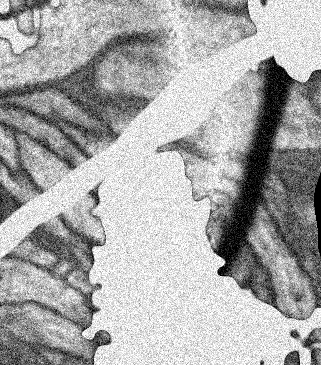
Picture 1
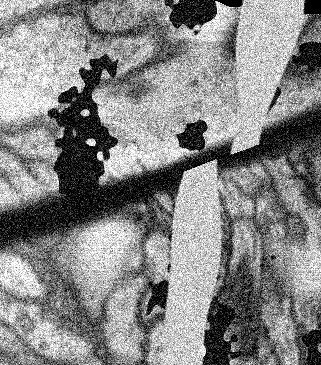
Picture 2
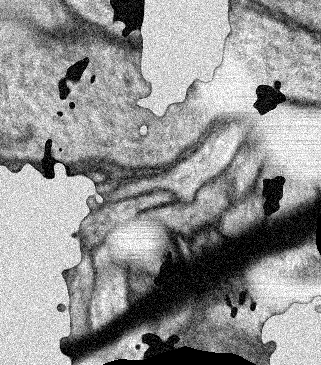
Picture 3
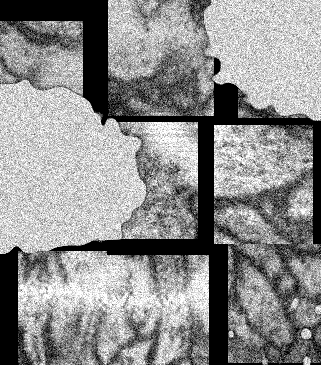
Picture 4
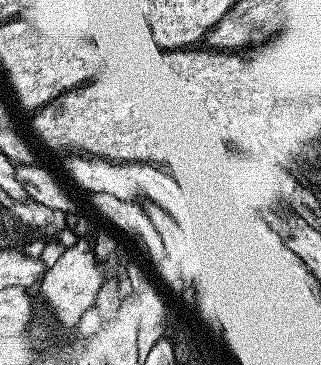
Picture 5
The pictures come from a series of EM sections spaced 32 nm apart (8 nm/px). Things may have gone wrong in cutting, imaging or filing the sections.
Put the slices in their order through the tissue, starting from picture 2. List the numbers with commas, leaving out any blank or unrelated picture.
2, 3, 1, 4, 5

